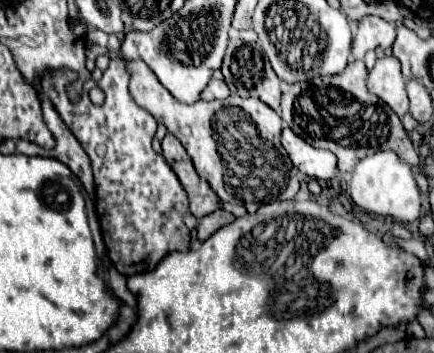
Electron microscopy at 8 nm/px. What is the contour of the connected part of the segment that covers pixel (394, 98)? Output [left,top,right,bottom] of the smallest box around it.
[368,56,408,116]

